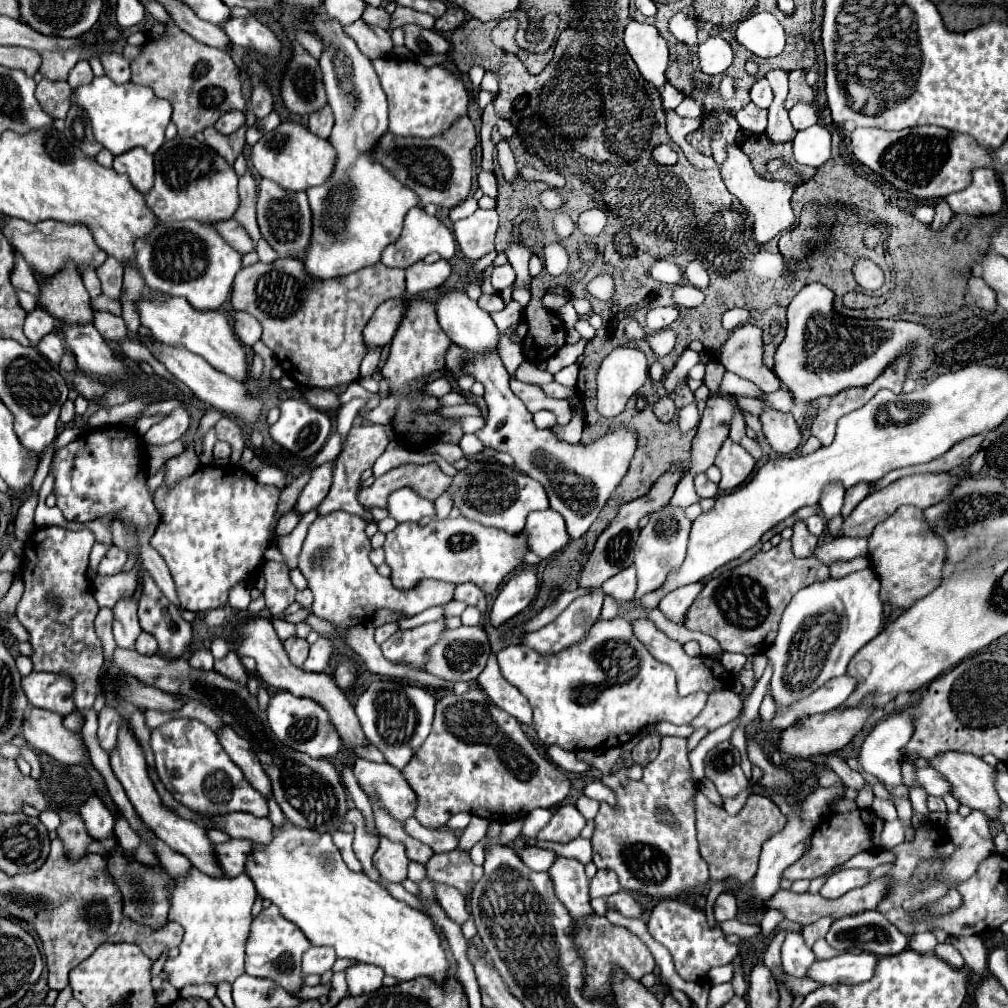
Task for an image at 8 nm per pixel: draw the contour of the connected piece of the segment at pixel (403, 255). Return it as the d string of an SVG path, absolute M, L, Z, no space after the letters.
M412 207L406 213L404 219L404 229L402 235L398 237L396 243L390 243L390 247L386 247L386 251L382 251L382 259L380 263L386 267L398 267L398 269L408 269L410 265L414 265L416 261L422 261L428 253L438 253L442 259L452 259L456 253L456 239L450 233L450 229L440 223L436 217L428 215L424 209L420 207Z

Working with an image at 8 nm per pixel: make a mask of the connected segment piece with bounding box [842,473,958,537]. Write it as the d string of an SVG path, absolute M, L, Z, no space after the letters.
M924 473L924 475L912 475L912 477L902 477L894 483L890 483L884 489L872 491L866 499L862 499L856 509L850 513L850 517L844 519L842 523L842 537L870 537L872 529L882 523L886 517L890 517L898 507L902 505L914 505L918 509L926 509L934 503L940 503L948 493L950 487L954 487L958 477L948 475L948 473Z

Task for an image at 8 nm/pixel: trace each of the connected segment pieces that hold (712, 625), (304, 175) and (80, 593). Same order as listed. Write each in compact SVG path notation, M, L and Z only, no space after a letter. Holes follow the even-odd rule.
M782 539L780 545L772 547L770 551L758 551L754 559L716 579L710 579L686 613L686 627L712 635L724 651L744 655L764 653L766 647L774 643L782 611L794 593L826 577L828 567L816 559L816 555L798 559L792 553L790 541Z
M280 123L252 147L252 165L260 177L276 181L286 191L306 191L322 185L334 173L336 151L328 139L310 133L298 123Z
M50 527L32 533L24 543L20 567L20 577L26 589L16 607L16 617L30 633L30 643L34 647L34 671L68 673L76 683L74 701L78 709L92 707L98 671L104 663L102 645L94 633L94 617L100 607L86 577L88 555L94 541L94 533L88 527L80 531ZM50 597L58 601L58 607L48 603Z

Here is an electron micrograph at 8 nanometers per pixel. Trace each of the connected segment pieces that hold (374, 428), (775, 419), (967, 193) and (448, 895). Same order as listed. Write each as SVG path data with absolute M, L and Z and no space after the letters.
M366 425L366 427L352 427L348 439L346 439L346 447L344 451L340 453L338 461L336 461L336 467L334 467L334 481L332 481L332 487L330 487L330 493L326 495L326 499L320 503L318 507L318 513L320 515L328 515L332 511L346 511L346 513L352 513L352 515L358 515L362 519L366 519L368 523L374 521L372 513L368 509L364 509L356 495L358 495L358 489L360 489L360 475L370 469L374 465L374 461L384 453L386 445L390 443L388 435L386 435L386 429L384 425Z
M764 403L760 421L762 421L764 437L768 439L770 447L778 455L790 455L800 445L802 435L800 435L800 429L790 413L776 411L768 403Z
M974 169L972 183L946 197L954 215L994 215L1004 205L1004 195L1000 191L1000 181L990 169Z
M436 883L434 885L434 893L436 893L436 899L438 903L442 905L442 909L448 913L448 917L452 921L456 921L458 925L462 925L464 921L470 919L468 911L466 911L466 901L464 901L464 895L454 889L454 887L444 887L444 883Z

